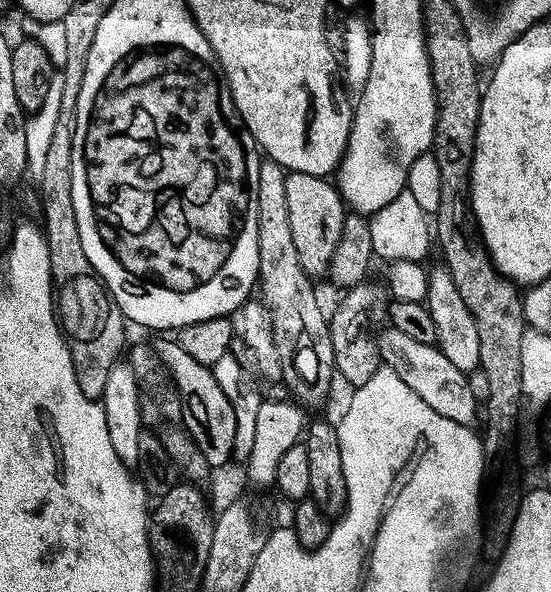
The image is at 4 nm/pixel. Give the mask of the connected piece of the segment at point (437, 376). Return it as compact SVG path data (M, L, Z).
M387 325L380 334L377 333L376 342L378 350L378 358L383 367L391 369L398 378L403 379L405 383L432 410L436 410L438 414L449 418L454 422L460 422L466 427L473 427L476 422L476 416L479 417L476 407L478 401L472 394L469 375L456 369L456 366L444 357L443 352L437 348L437 345L422 343L409 335L398 330L398 328Z

